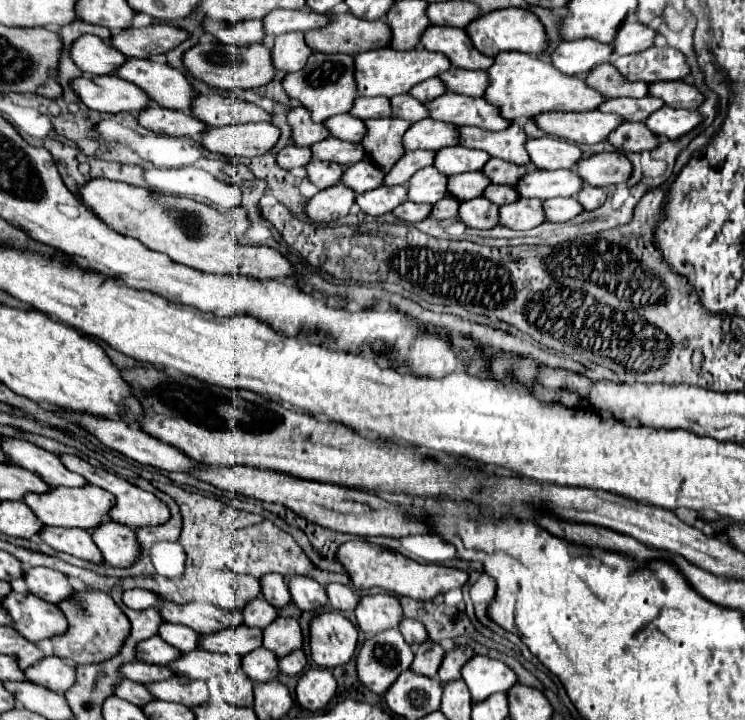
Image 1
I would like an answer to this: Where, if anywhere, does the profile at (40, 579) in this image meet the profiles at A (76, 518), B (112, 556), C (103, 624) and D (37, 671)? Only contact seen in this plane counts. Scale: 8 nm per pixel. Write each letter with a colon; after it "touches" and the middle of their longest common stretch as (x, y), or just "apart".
A: apart
B: apart
C: touches (66, 597)
D: apart

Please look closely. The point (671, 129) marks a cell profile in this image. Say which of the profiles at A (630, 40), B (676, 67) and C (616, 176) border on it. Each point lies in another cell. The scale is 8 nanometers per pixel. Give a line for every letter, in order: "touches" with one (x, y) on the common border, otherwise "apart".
A: apart
B: apart
C: apart

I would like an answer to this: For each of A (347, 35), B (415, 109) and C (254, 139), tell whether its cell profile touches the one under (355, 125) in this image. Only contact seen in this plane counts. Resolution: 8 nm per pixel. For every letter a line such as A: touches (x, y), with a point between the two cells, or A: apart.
A: apart
B: apart
C: apart

